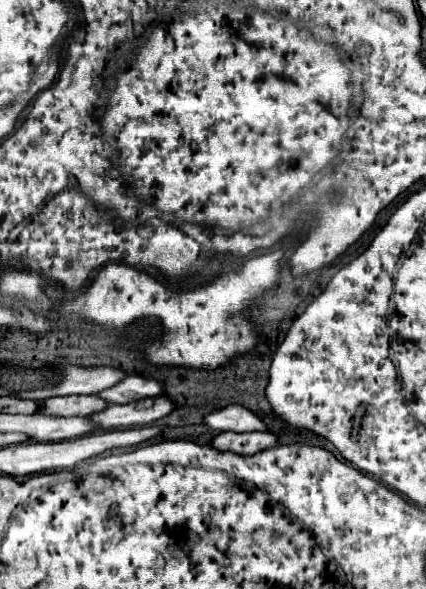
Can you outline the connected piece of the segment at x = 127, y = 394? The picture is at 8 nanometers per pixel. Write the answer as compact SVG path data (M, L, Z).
M126 376L122 382L98 392L96 396L106 400L108 404L128 404L160 394L162 394L162 384L158 384L156 380L142 378L142 376Z

